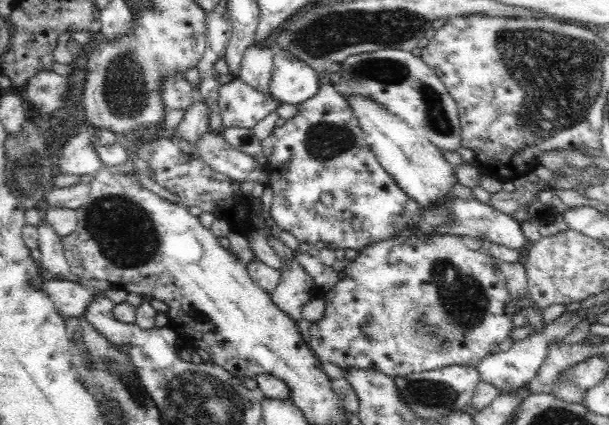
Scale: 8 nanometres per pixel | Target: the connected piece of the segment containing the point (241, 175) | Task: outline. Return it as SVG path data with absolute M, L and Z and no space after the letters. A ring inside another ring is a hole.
M206 131L197 142L197 151L206 165L234 181L251 181L252 185L264 186L269 183L268 172L258 168L251 156L228 145L221 134L208 134Z

